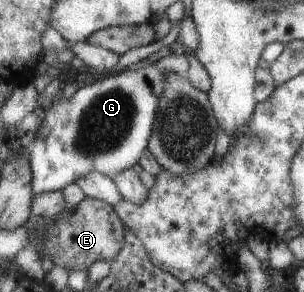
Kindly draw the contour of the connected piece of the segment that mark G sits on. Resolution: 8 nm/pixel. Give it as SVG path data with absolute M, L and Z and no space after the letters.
M144 63L140 69L124 70L107 74L106 77L80 85L72 97L56 97L40 110L42 119L34 147L31 147L28 157L33 170L33 194L51 193L77 183L78 179L86 177L92 171L100 171L114 178L122 171L132 169L144 151L149 150L150 139L156 125L156 115L160 107L160 97L164 95L164 85L169 72L164 72L155 63Z

